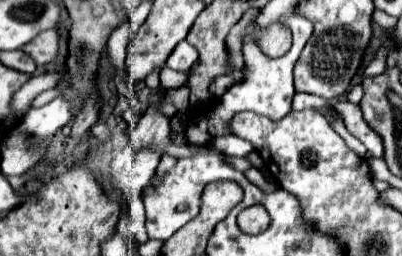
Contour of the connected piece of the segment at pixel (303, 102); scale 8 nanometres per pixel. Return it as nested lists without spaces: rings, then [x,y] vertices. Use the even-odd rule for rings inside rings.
[[[297,93],[293,97],[293,109],[295,111],[303,111],[303,109],[323,109],[321,105],[321,97],[317,95],[309,95],[309,93]]]

